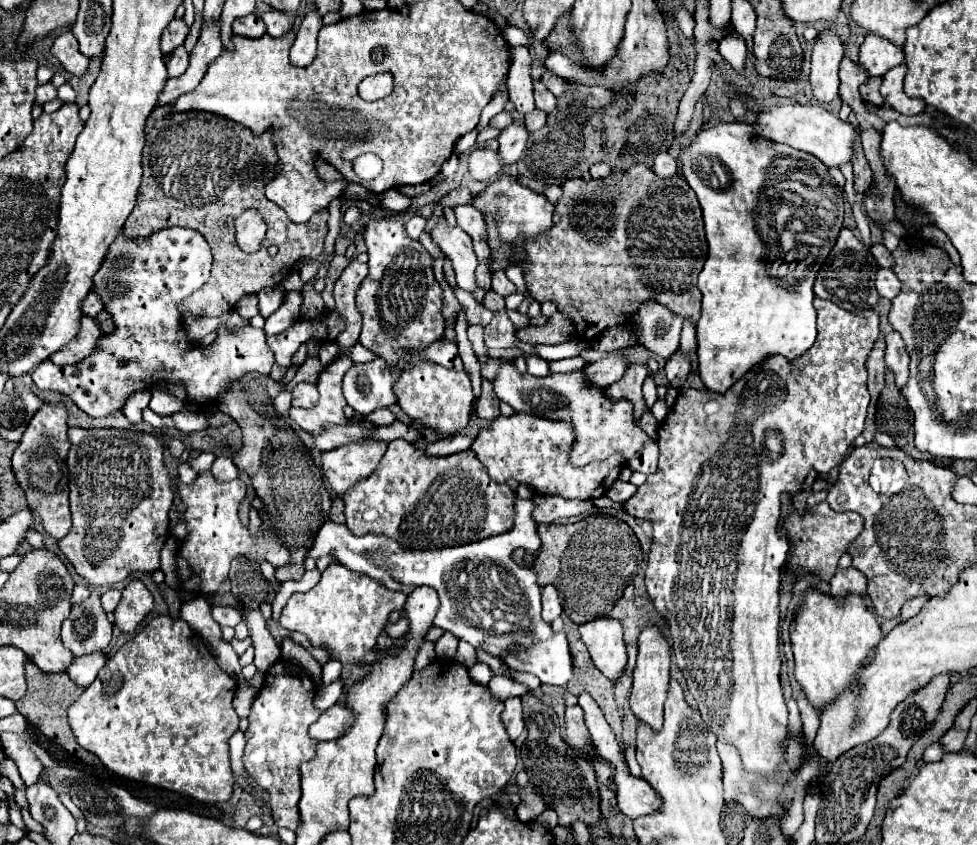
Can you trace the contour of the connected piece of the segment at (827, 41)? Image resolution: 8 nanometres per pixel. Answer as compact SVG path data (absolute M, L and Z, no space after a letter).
M833 32L821 34L811 56L811 90L817 102L829 104L839 98L839 64L843 46Z

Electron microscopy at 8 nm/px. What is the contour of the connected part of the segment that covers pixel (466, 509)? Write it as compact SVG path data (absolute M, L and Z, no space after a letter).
M393 440L389 442L389 448L375 472L363 482L355 484L343 496L343 500L347 518L345 524L355 536L389 536L403 548L453 548L503 534L513 528L515 492L507 484L495 484L471 450L463 450L445 458L431 458L405 440Z

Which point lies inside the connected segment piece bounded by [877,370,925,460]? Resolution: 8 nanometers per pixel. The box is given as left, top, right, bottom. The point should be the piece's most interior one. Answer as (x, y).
(894, 417)

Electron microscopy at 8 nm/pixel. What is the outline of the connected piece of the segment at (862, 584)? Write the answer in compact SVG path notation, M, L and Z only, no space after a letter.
M837 568L835 576L831 578L831 594L837 602L843 602L849 594L859 594L859 596L867 596L867 578L863 572L855 570L855 568Z

